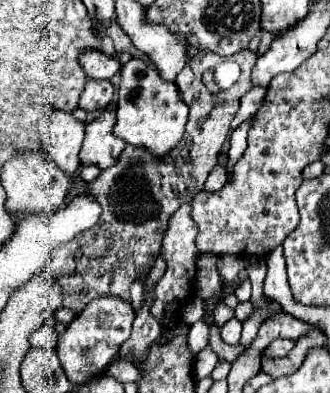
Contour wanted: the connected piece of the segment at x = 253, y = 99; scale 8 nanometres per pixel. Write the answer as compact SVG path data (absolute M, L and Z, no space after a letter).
M253 87L249 93L245 93L241 97L241 109L235 115L235 119L231 123L231 129L237 129L245 119L249 119L249 117L255 115L255 111L259 109L259 103L263 101L263 95L265 95L263 87Z

